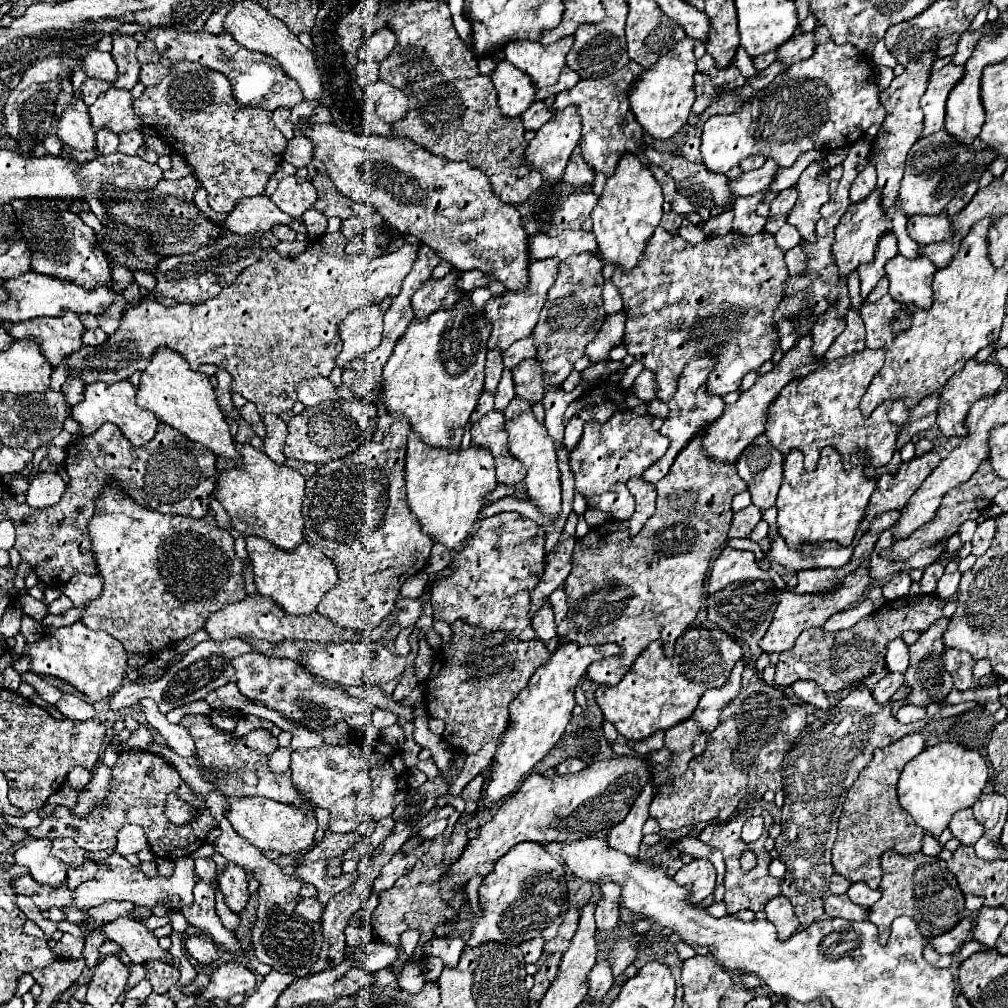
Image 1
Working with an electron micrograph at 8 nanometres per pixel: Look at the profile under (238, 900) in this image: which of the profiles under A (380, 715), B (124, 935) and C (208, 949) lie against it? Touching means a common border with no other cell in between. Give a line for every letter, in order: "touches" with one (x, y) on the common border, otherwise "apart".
A: apart
B: apart
C: apart

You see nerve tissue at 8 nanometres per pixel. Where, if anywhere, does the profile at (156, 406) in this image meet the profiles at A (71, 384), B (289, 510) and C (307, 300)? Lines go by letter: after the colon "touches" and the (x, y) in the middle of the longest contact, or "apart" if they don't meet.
A: apart
B: touches (240, 456)
C: touches (173, 350)

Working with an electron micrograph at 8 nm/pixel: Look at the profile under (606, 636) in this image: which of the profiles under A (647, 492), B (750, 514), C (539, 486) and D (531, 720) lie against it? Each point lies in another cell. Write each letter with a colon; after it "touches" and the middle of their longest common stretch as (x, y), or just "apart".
A: touches (647, 519)
B: touches (730, 524)
C: apart
D: touches (595, 644)

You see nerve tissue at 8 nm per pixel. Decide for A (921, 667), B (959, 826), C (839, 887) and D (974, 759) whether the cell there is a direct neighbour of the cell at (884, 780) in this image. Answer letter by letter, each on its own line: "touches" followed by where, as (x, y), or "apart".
A: apart
B: apart
C: touches (843, 876)
D: touches (897, 795)

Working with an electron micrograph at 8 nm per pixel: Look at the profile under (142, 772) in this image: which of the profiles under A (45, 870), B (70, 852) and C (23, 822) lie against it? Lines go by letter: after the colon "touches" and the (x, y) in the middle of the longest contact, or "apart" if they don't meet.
A: touches (42, 838)
B: touches (74, 841)
C: touches (36, 826)

